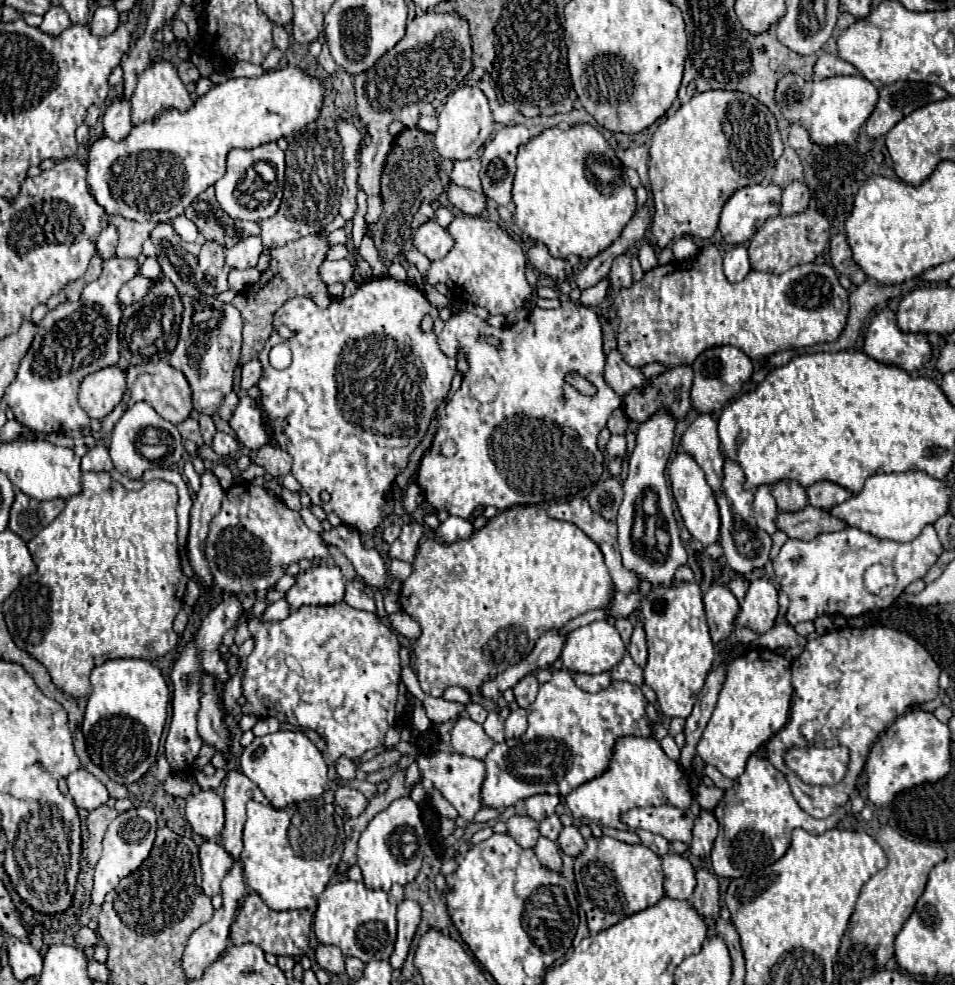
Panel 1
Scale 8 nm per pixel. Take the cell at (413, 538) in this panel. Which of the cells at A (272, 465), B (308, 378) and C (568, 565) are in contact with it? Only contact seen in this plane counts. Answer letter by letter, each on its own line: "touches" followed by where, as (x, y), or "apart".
A: apart
B: apart
C: touches (416, 550)

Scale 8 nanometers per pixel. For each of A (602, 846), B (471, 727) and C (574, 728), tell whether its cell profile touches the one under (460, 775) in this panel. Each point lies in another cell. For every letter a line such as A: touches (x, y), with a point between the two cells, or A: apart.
A: apart
B: touches (466, 755)
C: touches (482, 783)

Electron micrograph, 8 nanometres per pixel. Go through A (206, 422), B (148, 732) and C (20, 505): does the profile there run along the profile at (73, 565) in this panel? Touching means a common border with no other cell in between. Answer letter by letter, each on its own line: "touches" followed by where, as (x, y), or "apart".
A: apart
B: touches (113, 659)
C: touches (48, 524)

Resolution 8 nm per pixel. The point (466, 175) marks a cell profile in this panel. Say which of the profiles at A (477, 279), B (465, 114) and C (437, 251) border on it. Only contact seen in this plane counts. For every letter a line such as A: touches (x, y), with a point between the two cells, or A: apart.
A: apart
B: touches (466, 159)
C: apart

